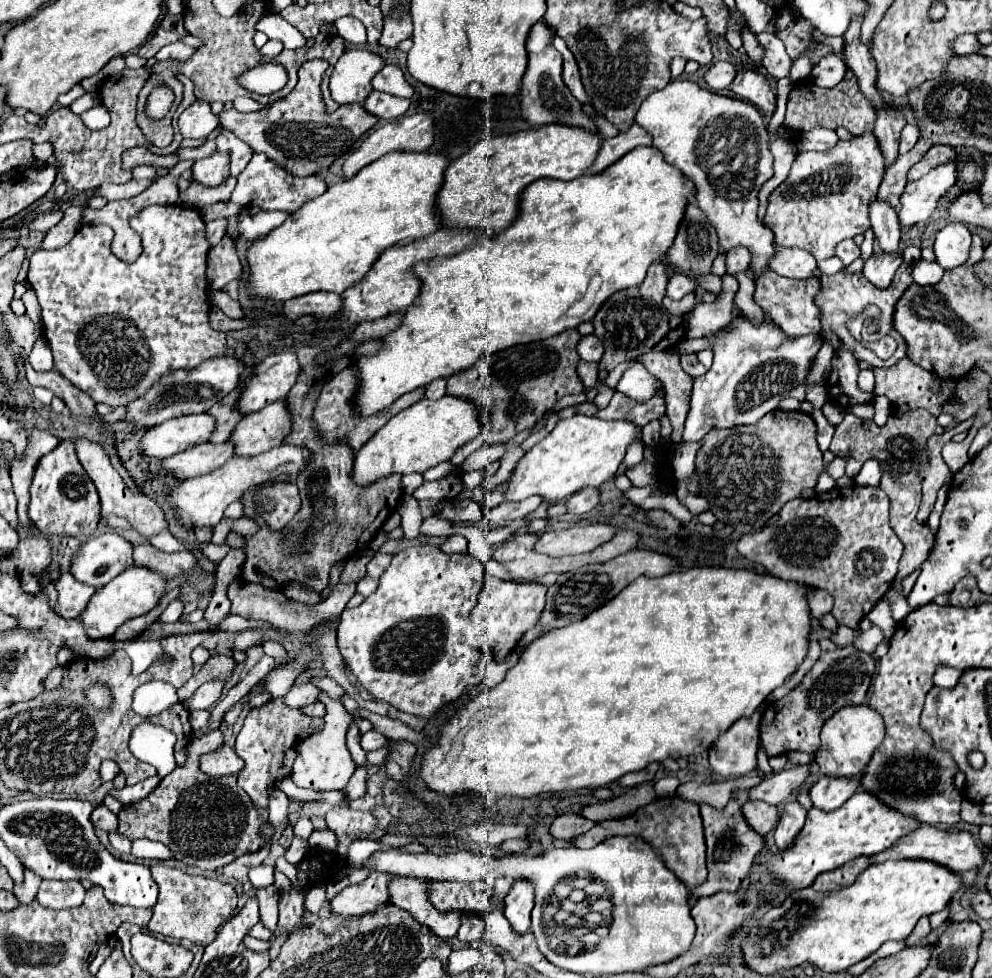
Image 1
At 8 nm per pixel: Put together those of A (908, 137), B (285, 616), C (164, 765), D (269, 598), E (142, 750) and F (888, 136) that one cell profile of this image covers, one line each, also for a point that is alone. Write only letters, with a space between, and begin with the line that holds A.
A
B D
C E
F

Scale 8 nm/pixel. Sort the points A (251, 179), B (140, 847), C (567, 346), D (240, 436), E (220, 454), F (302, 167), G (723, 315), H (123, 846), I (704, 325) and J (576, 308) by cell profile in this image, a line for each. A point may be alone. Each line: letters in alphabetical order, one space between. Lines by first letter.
A
B
C
D
E
F
G I
H
J

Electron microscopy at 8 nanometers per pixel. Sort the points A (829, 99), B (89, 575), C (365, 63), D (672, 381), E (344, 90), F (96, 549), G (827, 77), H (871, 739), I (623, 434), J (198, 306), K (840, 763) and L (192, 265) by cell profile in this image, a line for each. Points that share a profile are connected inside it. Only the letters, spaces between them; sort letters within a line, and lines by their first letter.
A
B F
C E
D
G
H K
I
J L

